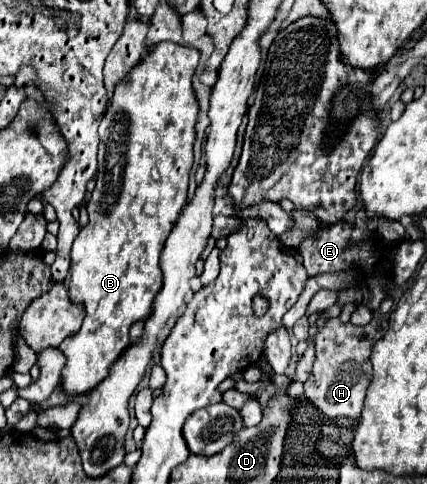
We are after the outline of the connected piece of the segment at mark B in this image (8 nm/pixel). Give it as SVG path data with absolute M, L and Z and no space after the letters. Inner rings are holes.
M159 43L147 53L129 83L121 83L113 93L113 99L99 125L99 171L97 187L87 203L89 223L79 231L71 249L71 279L69 295L73 303L85 305L85 319L77 333L69 335L61 343L61 351L67 357L63 367L63 389L67 393L87 393L101 383L115 359L127 349L129 327L135 321L147 319L151 303L161 289L163 277L159 269L159 253L177 223L181 207L187 203L187 181L193 165L195 125L199 117L199 103L193 89L193 73L197 69L201 51L183 47L179 43Z

